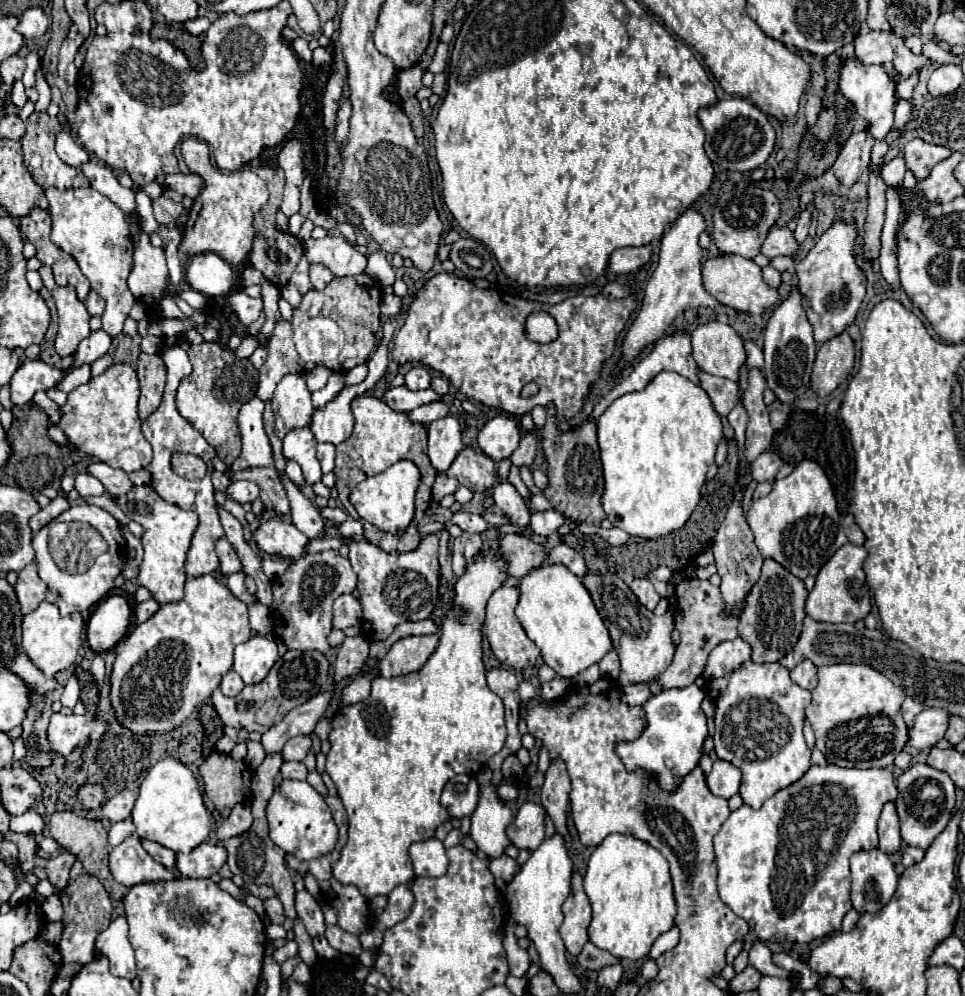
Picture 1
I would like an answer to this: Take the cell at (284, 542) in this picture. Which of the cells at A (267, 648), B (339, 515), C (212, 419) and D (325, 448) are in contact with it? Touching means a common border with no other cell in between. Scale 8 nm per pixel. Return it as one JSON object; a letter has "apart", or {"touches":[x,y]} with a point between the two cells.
{"A":"apart","B":"apart","C":"apart","D":"apart"}

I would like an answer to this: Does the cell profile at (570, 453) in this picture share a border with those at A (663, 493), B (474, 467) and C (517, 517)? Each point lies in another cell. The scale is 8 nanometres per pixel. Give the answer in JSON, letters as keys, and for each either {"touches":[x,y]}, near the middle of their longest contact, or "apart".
{"A":{"touches":[602,470]},"B":"apart","C":"apart"}

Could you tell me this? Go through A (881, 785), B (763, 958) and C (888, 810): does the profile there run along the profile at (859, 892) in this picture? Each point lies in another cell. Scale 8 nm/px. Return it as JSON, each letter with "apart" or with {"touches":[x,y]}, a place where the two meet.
{"A":{"touches":[851,873]},"B":"apart","C":{"touches":[882,850]}}

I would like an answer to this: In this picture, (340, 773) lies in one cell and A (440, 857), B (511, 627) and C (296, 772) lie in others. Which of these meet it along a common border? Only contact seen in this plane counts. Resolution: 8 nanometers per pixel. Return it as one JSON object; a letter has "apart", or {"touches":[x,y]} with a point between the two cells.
{"A":{"touches":[408,853]},"B":{"touches":[485,607]},"C":"apart"}

